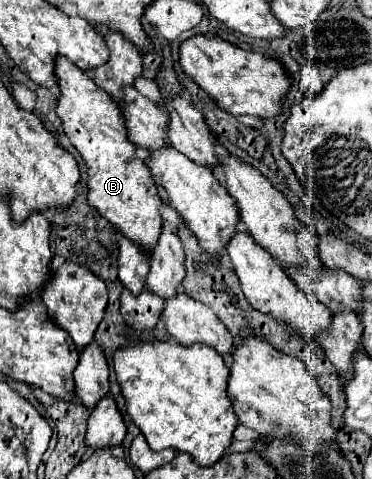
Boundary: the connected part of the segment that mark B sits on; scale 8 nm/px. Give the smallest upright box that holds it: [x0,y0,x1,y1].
[56,57,162,253]

